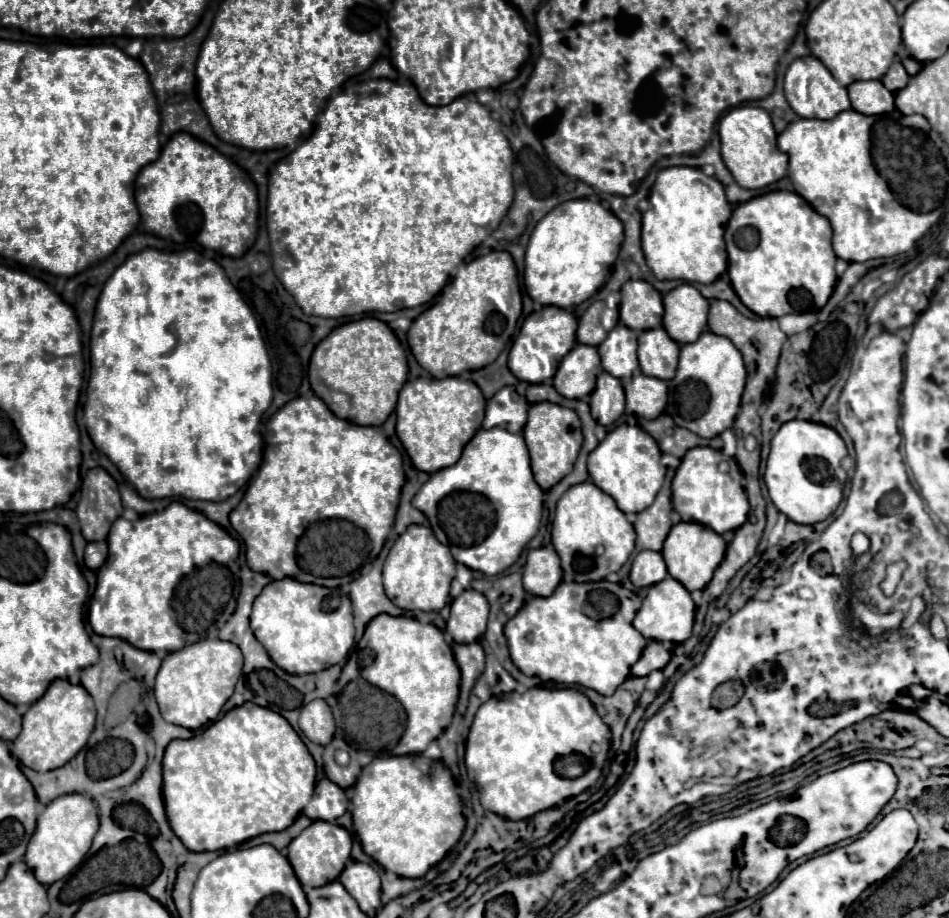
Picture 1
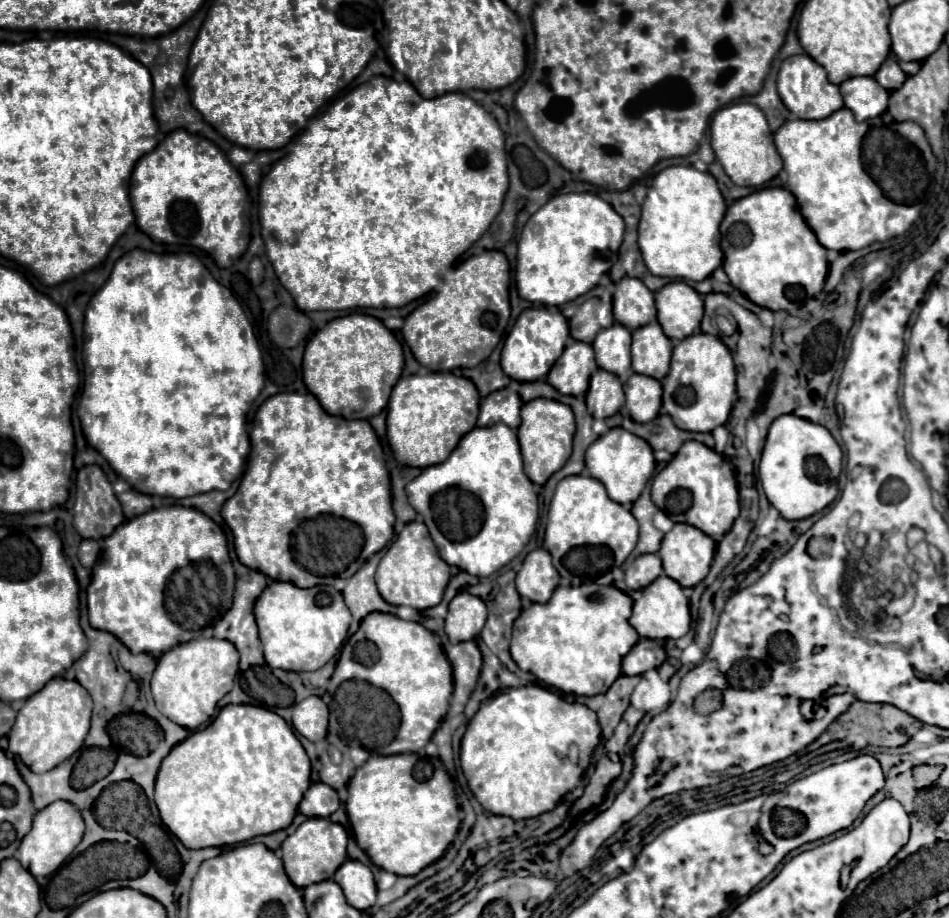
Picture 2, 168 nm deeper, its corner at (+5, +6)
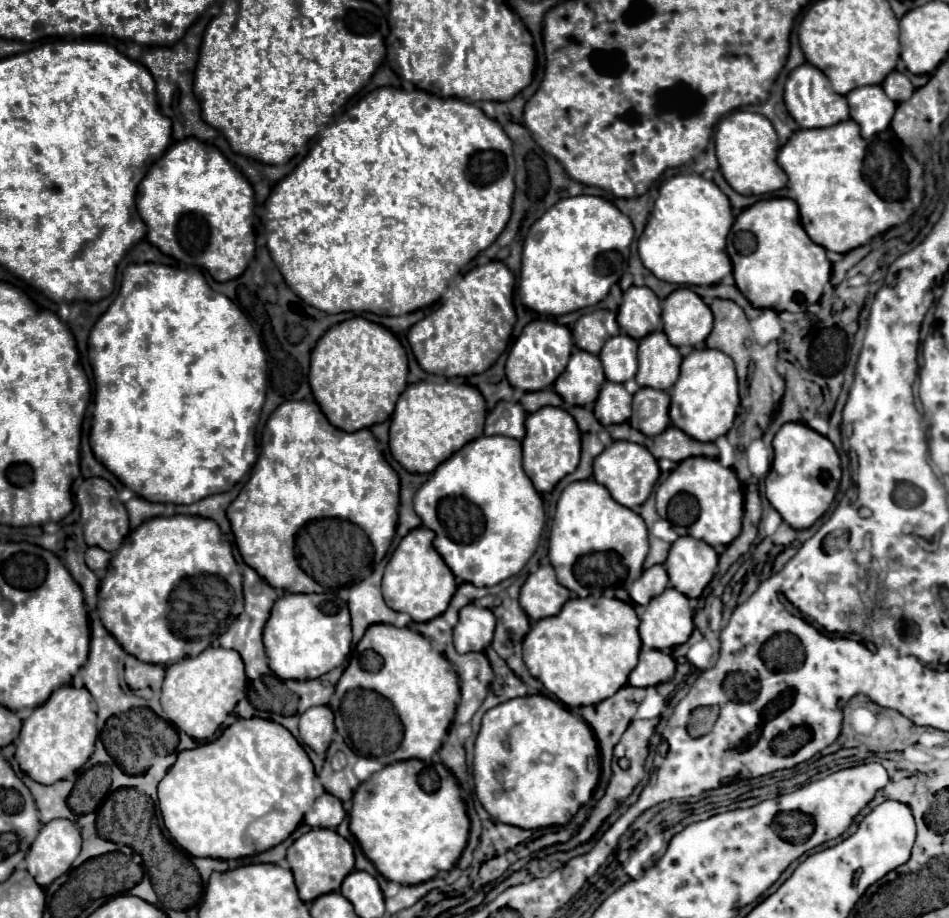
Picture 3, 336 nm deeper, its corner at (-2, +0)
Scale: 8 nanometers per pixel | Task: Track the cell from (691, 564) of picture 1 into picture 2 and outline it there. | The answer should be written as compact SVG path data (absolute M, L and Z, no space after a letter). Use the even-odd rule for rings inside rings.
M675 524L659 550L665 574L683 588L697 586L709 574L713 554L715 542L689 524Z

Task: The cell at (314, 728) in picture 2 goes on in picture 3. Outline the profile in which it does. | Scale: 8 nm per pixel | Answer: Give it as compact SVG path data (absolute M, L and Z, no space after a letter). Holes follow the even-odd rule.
M312 706L300 714L300 738L316 754L324 754L334 736L334 714L328 706Z

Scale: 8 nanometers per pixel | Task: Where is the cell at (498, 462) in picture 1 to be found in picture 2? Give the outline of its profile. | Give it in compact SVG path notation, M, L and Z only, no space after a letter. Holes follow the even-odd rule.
M505 424L473 428L467 432L445 462L427 466L407 484L407 496L415 512L423 516L423 522L439 548L439 556L443 556L449 566L457 566L473 576L491 576L509 564L533 536L539 518L537 494L531 480L523 472L517 434Z

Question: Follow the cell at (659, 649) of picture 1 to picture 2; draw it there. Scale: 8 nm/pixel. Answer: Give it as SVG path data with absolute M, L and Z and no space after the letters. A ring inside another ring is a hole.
M641 638L631 652L623 658L623 674L625 676L639 676L647 670L659 668L667 660L663 646L657 640Z

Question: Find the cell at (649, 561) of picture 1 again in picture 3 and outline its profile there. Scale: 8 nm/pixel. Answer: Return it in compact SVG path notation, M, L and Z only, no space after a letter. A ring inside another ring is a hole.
M656 564L648 570L642 572L642 576L632 584L630 588L630 598L636 604L646 606L652 598L656 598L658 594L662 594L668 588L668 574L666 568L662 564Z

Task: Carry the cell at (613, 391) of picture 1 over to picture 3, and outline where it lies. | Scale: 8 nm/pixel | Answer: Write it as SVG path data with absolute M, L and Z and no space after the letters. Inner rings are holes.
M604 382L600 396L594 404L594 416L602 426L612 426L626 422L632 414L630 410L630 398L632 394L626 392L622 384L616 382Z

